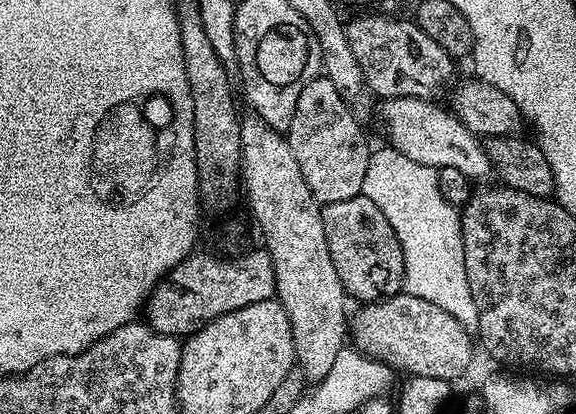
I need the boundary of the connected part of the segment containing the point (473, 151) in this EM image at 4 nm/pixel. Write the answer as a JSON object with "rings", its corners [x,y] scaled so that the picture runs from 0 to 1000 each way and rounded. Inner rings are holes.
{"rings":[[[675,237],[663,254],[665,295],[672,302],[674,329],[679,331],[677,350],[707,377],[710,386],[722,389],[724,396],[753,401],[759,411],[793,406],[793,415],[800,415],[809,430],[819,435],[854,428],[852,391],[842,377],[833,336],[819,324],[814,309],[807,309],[807,300],[800,300],[788,275],[752,256],[753,249],[736,237]]]}

